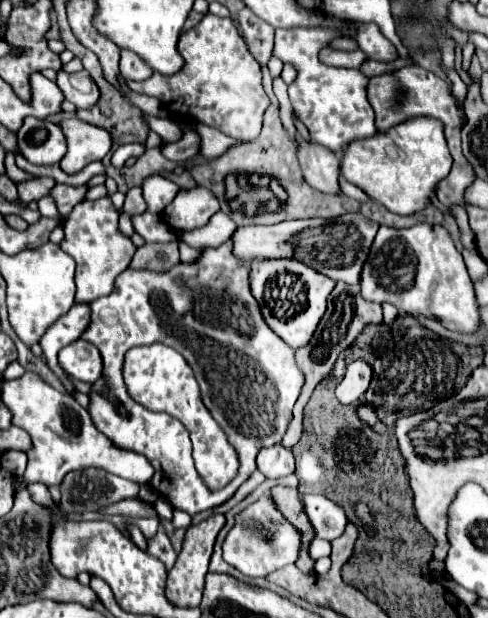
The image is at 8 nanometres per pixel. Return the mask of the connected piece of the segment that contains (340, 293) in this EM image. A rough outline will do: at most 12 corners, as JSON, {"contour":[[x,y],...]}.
{"contour":[[337,283],[311,341],[297,349],[305,385],[281,441],[303,433],[303,407],[337,355],[367,323],[383,323],[381,305],[359,285]]}

